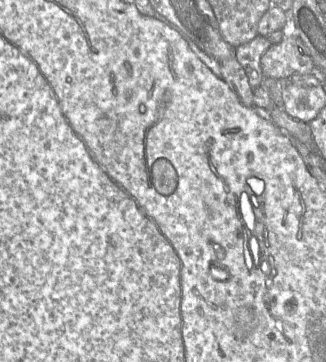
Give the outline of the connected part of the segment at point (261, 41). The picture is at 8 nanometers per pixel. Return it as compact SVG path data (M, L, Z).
M257 35L250 42L235 48L234 56L245 70L253 89L261 86L264 75L260 60L271 45L272 43L265 36Z

